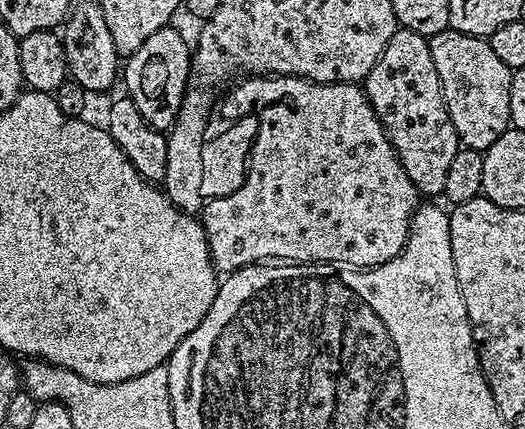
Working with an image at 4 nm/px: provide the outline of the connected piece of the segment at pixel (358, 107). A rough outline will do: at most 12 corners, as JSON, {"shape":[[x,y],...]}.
{"shape":[[247,77],[214,269],[373,269],[419,194],[360,84]]}

